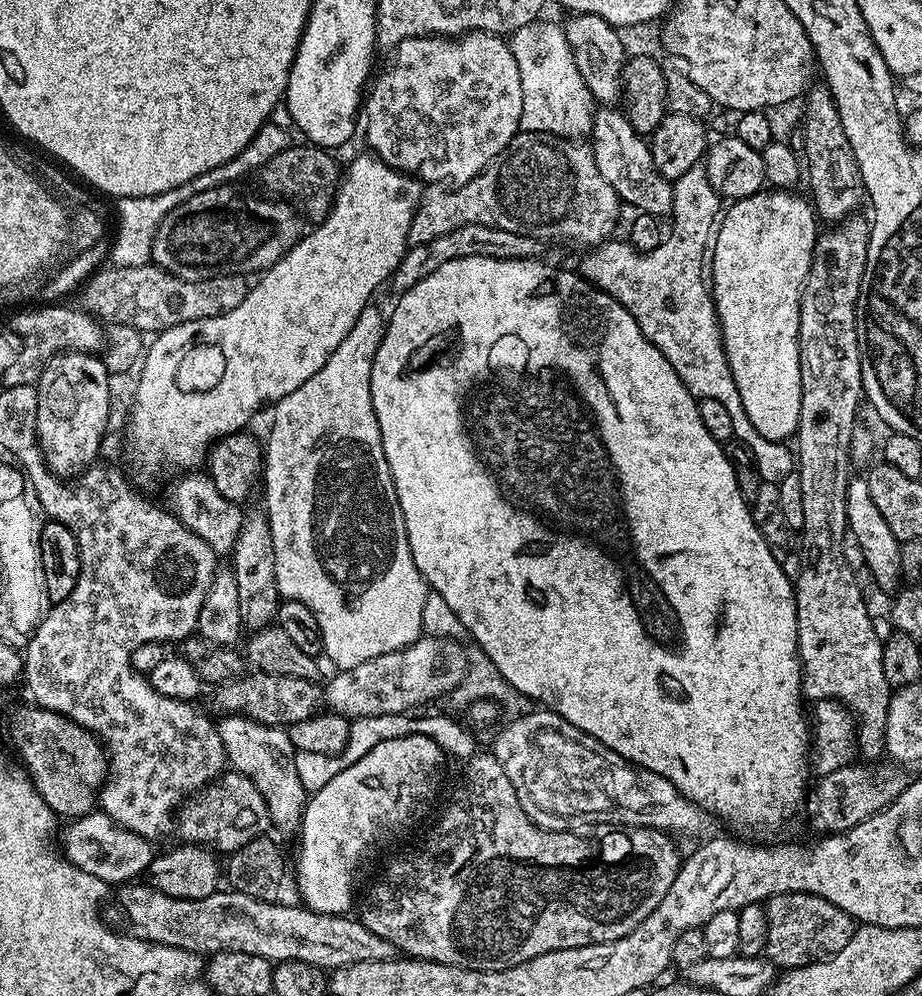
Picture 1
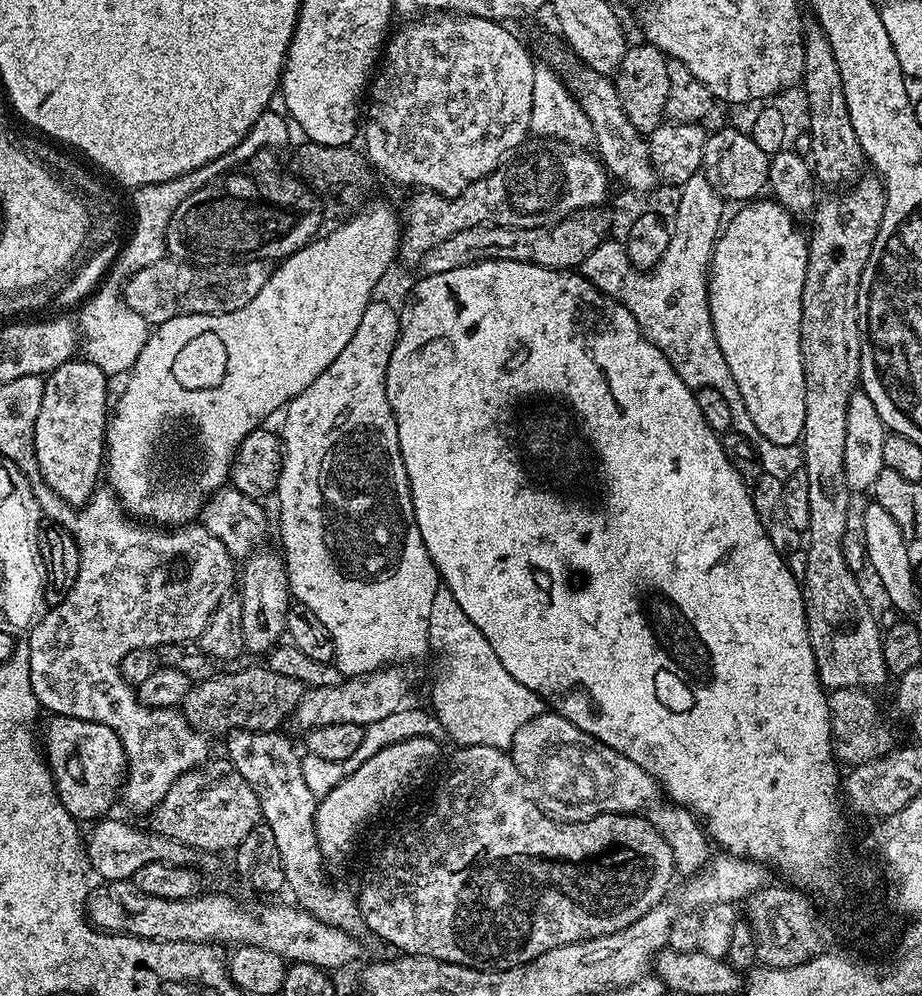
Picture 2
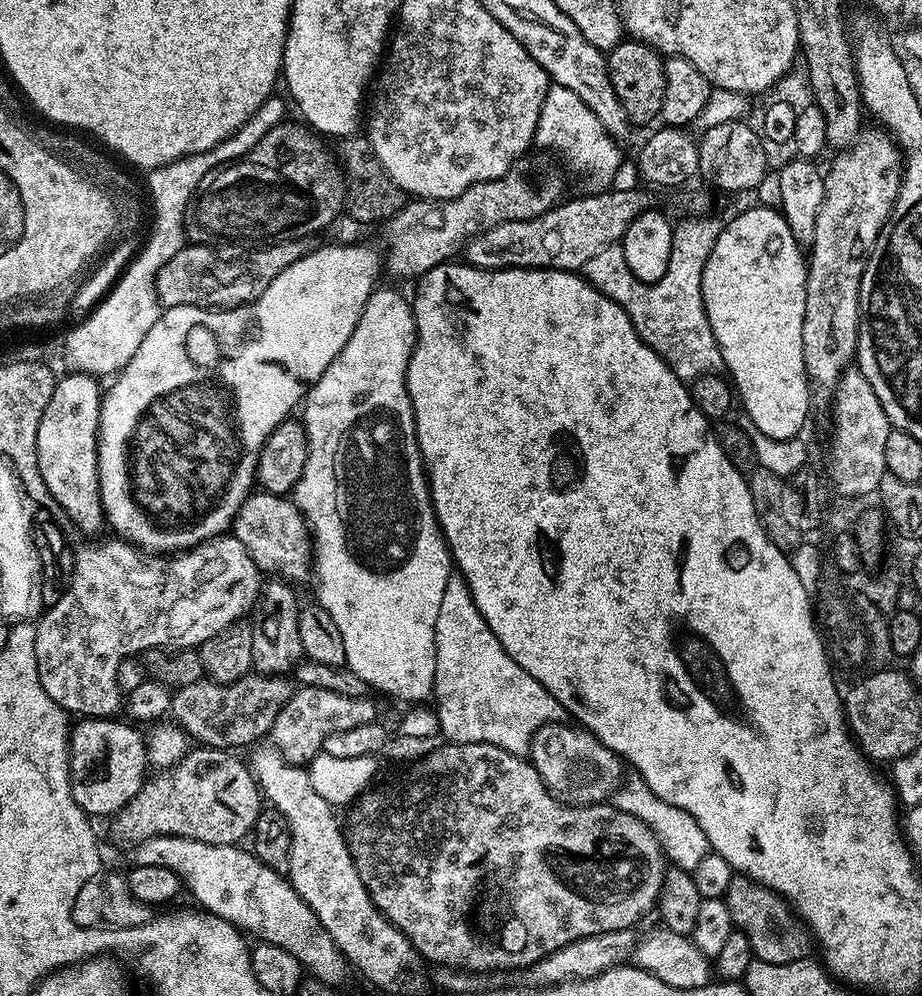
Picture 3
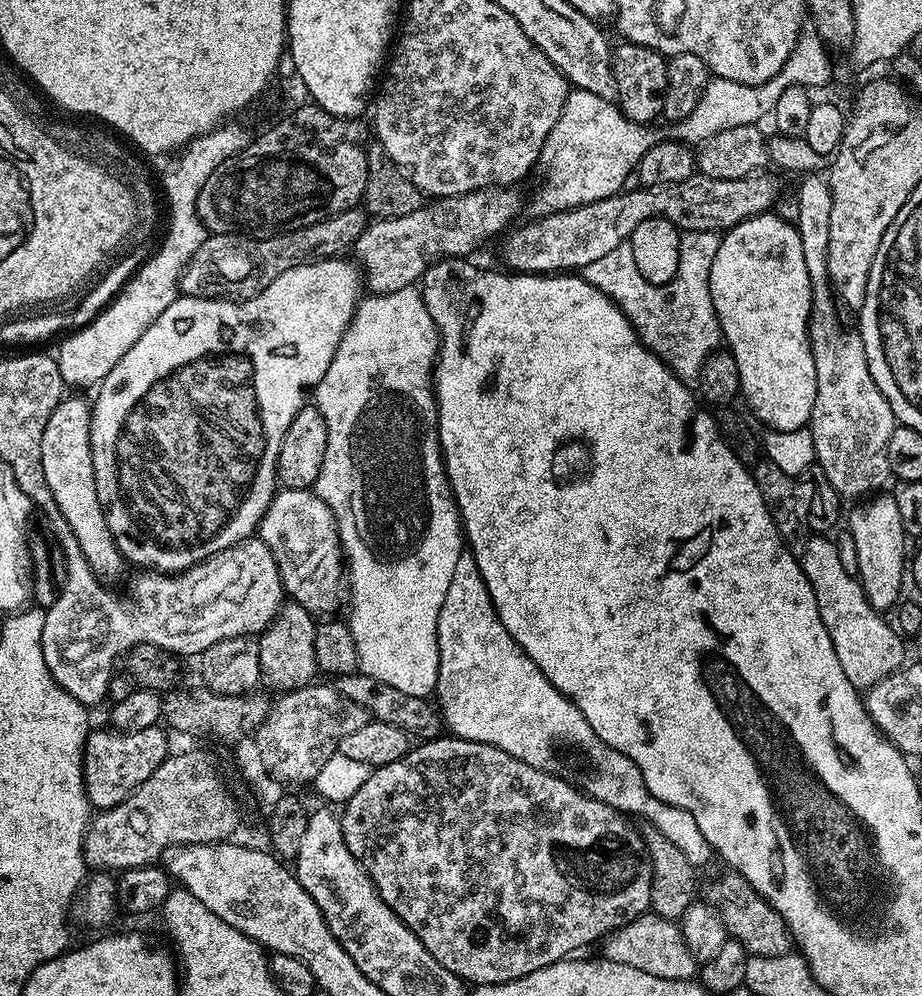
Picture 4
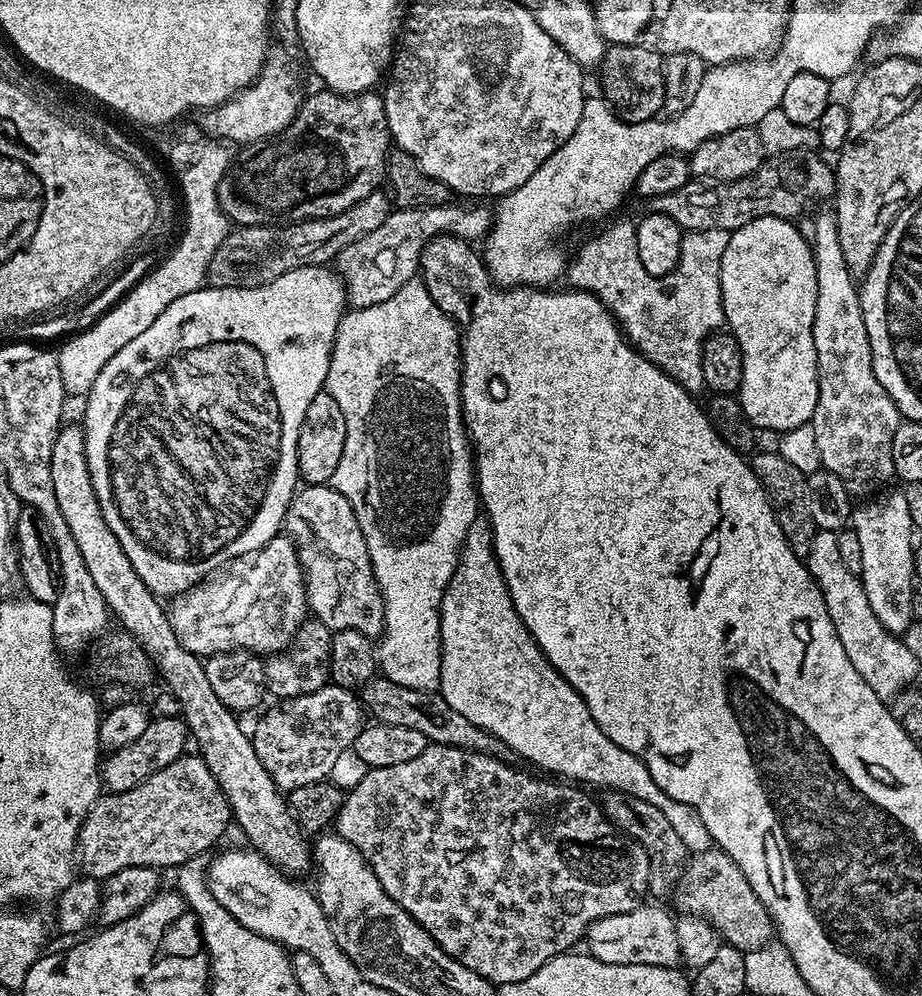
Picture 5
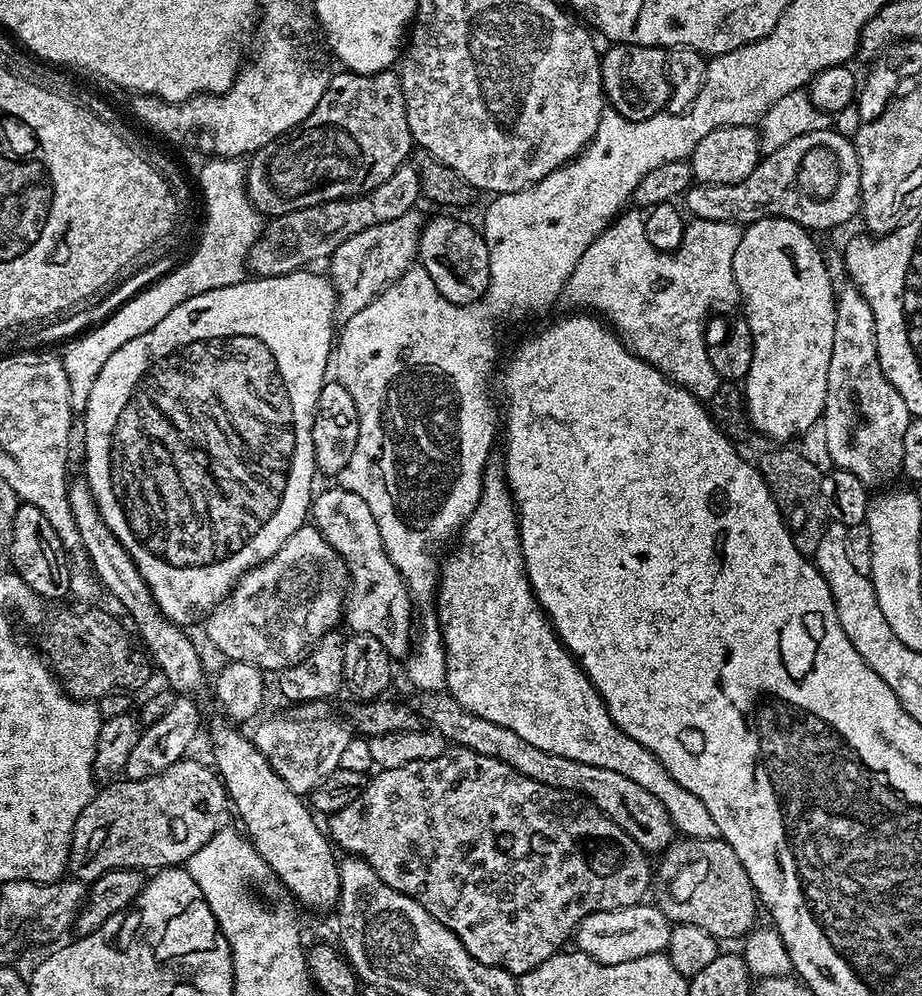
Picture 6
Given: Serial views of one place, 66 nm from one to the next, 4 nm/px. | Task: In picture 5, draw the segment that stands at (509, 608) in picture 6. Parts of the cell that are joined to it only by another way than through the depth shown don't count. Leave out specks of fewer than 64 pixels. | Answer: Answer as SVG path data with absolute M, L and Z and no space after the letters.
M487 523L473 524L464 540L460 562L440 603L440 640L441 680L438 691L454 710L458 710L474 726L497 736L508 749L530 763L569 776L564 777L569 781L586 780L590 784L601 784L604 790L625 792L634 798L648 800L658 806L662 814L666 814L674 830L678 830L682 842L686 842L689 853L705 852L710 847L702 818L698 818L690 806L665 796L642 761L602 732L578 690L560 676L560 671L548 661L536 639L529 634L526 621L512 605L504 575L500 573L500 564L492 550L492 533Z

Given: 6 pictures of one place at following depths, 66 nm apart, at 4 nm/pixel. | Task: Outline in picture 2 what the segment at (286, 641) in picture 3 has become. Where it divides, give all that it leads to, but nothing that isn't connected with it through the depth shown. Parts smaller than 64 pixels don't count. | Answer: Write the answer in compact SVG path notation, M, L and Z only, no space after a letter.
M253 551L243 561L238 572L238 599L242 612L242 638L244 652L272 652L281 643L288 627L288 610L293 603L291 592L288 591L288 572L279 551Z

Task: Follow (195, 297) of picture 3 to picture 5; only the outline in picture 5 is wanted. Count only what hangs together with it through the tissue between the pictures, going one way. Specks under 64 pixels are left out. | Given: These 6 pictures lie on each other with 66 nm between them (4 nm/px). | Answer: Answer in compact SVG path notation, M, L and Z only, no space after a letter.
M380 190L372 192L362 198L362 202L354 202L354 206L333 216L299 220L293 224L237 227L216 251L207 283L213 288L253 288L266 282L274 282L274 278L282 278L282 274L298 270L302 266L331 265L339 252L350 246L350 242L358 242L358 238L370 234L370 230L378 230L378 226L386 222L394 208L389 197L387 200L382 193Z

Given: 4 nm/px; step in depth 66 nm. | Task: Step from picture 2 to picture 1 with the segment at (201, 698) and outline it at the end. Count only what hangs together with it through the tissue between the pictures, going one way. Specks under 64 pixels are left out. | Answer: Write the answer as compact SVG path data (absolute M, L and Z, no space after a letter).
M256 670L245 674L239 680L221 684L215 689L212 700L216 703L217 713L230 716L245 716L254 722L287 726L302 722L317 715L322 708L322 688L315 680L306 678L280 677L278 674Z

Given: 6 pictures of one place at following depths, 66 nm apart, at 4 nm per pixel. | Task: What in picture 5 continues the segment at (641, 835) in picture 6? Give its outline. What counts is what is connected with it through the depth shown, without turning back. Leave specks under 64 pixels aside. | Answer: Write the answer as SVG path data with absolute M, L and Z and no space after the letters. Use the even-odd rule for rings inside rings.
M375 676L360 689L360 700L375 721L419 730L431 743L470 749L472 752L485 752L501 758L509 755L510 749L497 736L482 730L481 727L474 726L468 718L459 714L458 710L454 710L439 691L410 689L386 677ZM608 790L603 793L602 807L604 815L615 828L625 832L634 842L642 846L648 855L648 892L656 896L671 897L680 883L680 876L684 873L684 866L690 855L686 842L674 830L674 825L648 800L634 798L625 792Z

